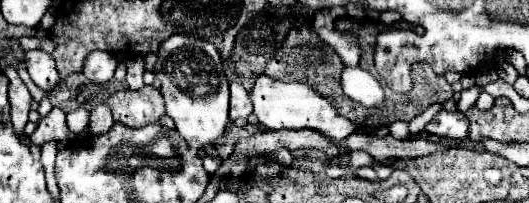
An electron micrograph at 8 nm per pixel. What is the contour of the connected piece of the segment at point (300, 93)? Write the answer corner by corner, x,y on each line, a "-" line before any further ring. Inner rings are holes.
261,74
251,90
251,100
253,100
253,112
257,114
259,122
267,128
267,130
301,130
301,128
311,128
321,132
323,136
331,136
337,140
347,138
349,134
353,134
357,130
357,126
343,118
333,104
323,98
315,86
307,84
307,82
279,82
273,80
265,74

